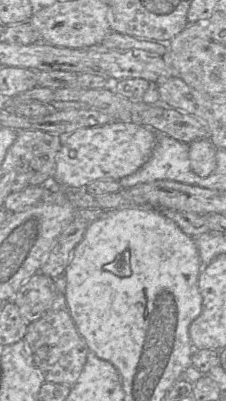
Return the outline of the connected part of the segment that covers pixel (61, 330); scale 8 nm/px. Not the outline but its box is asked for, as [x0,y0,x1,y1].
[24,291,89,385]

